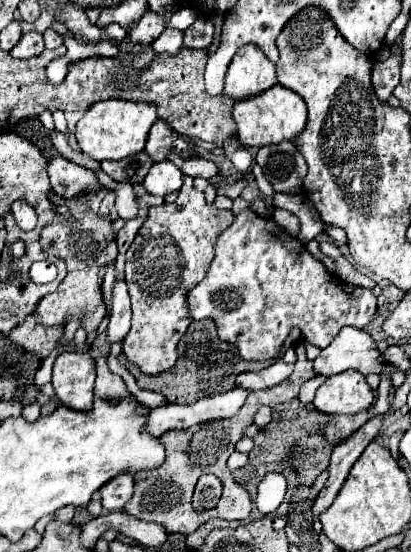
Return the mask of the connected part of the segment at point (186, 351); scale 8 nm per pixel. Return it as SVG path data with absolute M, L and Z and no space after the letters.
M206 319L206 321L194 321L188 331L182 335L182 341L178 343L178 361L174 367L166 369L164 373L158 375L144 375L134 363L126 361L124 355L118 355L118 361L136 377L136 383L140 389L148 391L158 391L166 395L170 403L194 403L202 397L208 397L216 391L230 391L236 387L236 375L246 373L246 371L258 371L266 367L266 361L246 361L238 355L238 349L230 343L224 343L216 335L216 325Z

